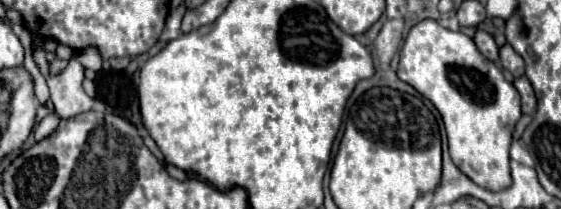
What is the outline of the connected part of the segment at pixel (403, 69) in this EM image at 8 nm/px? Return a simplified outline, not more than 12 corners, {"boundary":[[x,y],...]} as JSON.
{"boundary":[[411,27],[397,77],[443,117],[457,169],[511,185],[519,93],[471,37]]}

